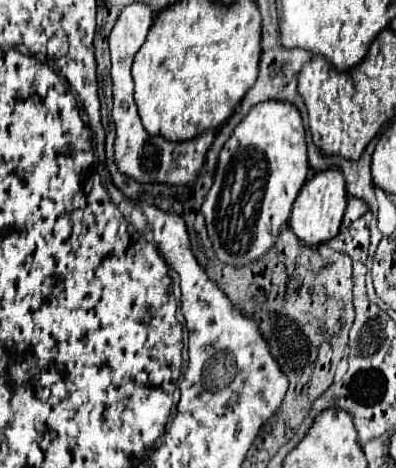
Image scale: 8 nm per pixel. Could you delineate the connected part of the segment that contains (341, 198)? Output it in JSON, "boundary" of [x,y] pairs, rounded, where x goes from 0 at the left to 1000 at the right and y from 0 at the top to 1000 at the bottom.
{"boundary":[[[856,361],[811,365],[790,382],[780,382],[765,395],[760,412],[750,417],[750,425],[740,434],[730,485],[765,524],[785,524],[785,528],[816,524],[821,515],[841,511],[856,498],[871,438],[876,438],[876,408],[871,408],[871,382],[866,382],[861,365]]]}

